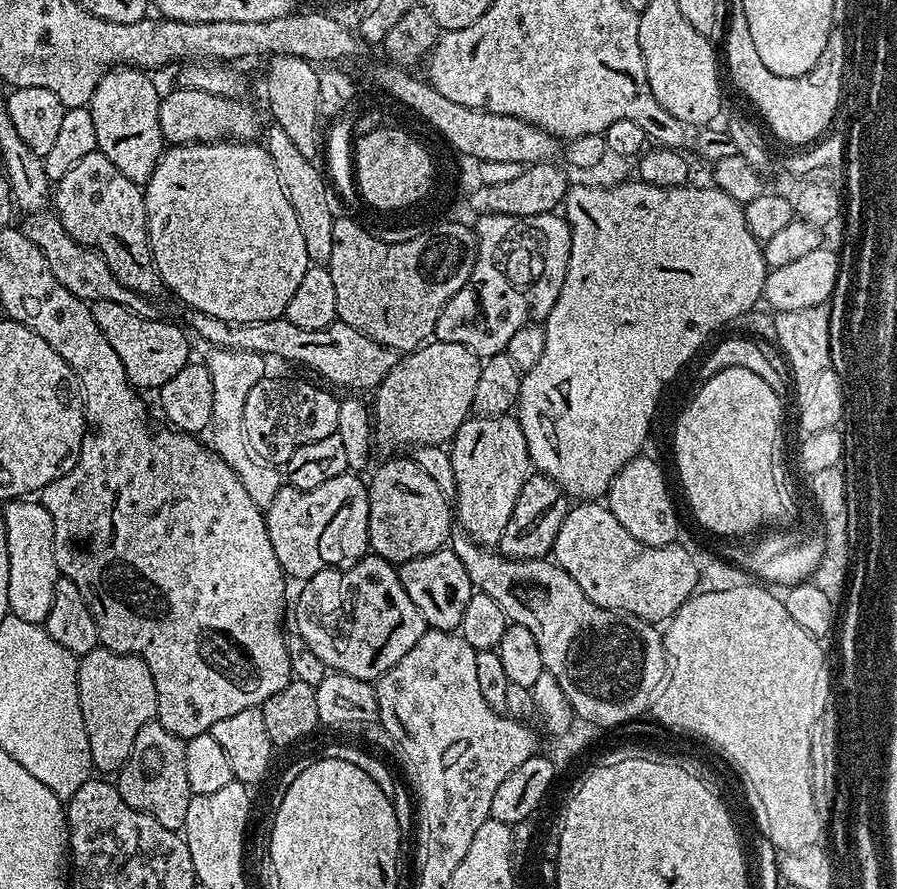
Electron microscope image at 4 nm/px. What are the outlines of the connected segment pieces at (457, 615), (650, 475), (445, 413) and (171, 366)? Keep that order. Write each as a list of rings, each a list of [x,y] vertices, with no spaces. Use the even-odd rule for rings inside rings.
[[[445,546],[436,552],[406,561],[399,565],[398,571],[402,586],[406,594],[410,594],[410,602],[418,606],[425,625],[443,632],[456,632],[474,591],[470,574],[466,574],[466,566],[462,566],[462,558],[458,558],[451,547]]]
[[[648,454],[635,456],[629,464],[622,466],[622,470],[612,480],[612,485],[608,487],[606,506],[612,511],[614,518],[618,518],[618,522],[622,522],[622,526],[626,526],[626,530],[630,530],[634,538],[638,538],[638,542],[646,542],[646,546],[658,546],[659,548],[677,543],[679,536],[676,535],[680,532],[680,520],[676,517],[676,504],[672,501],[668,480],[664,477],[659,462],[651,460]]]
[[[437,339],[425,343],[414,352],[401,355],[396,361],[394,370],[390,370],[390,374],[386,374],[386,378],[374,392],[374,396],[376,396],[376,408],[374,404],[375,435],[379,437],[379,439],[381,436],[388,444],[412,444],[411,446],[419,446],[422,444],[435,444],[437,446],[447,445],[456,437],[457,430],[464,425],[464,421],[469,419],[470,413],[473,411],[472,403],[474,402],[474,392],[478,390],[481,363],[481,357],[475,356],[466,346],[458,346],[458,342],[442,342]]]
[[[93,300],[90,307],[94,322],[98,322],[98,330],[106,342],[114,346],[114,354],[118,354],[118,362],[122,362],[122,370],[126,370],[133,388],[159,390],[170,382],[170,378],[174,378],[174,374],[178,374],[178,370],[182,370],[182,366],[190,363],[189,333],[183,327],[180,329],[178,325],[161,318],[139,316],[126,306],[118,306],[118,302],[109,300]]]

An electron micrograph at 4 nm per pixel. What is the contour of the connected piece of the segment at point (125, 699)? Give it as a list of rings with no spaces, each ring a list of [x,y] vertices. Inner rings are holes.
[[[98,646],[79,657],[78,702],[82,706],[82,722],[86,722],[86,738],[90,738],[93,769],[100,774],[119,773],[126,758],[130,758],[138,730],[156,719],[156,691],[150,666],[137,656]]]

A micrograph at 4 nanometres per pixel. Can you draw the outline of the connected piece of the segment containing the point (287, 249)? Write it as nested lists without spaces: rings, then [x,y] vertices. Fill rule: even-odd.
[[[217,142],[214,144],[177,144],[169,147],[160,156],[156,169],[148,183],[143,185],[144,205],[148,219],[148,245],[152,251],[152,260],[160,272],[160,283],[169,288],[184,304],[197,312],[208,312],[214,318],[227,320],[249,320],[250,322],[266,322],[281,319],[290,302],[294,290],[298,290],[298,280],[308,269],[306,244],[302,242],[302,230],[298,230],[298,218],[294,214],[294,206],[286,198],[282,190],[282,182],[278,182],[278,170],[274,170],[274,162],[267,147],[256,142]]]

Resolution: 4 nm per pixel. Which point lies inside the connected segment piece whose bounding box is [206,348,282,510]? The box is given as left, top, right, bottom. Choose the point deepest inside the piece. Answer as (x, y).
(233, 374)

